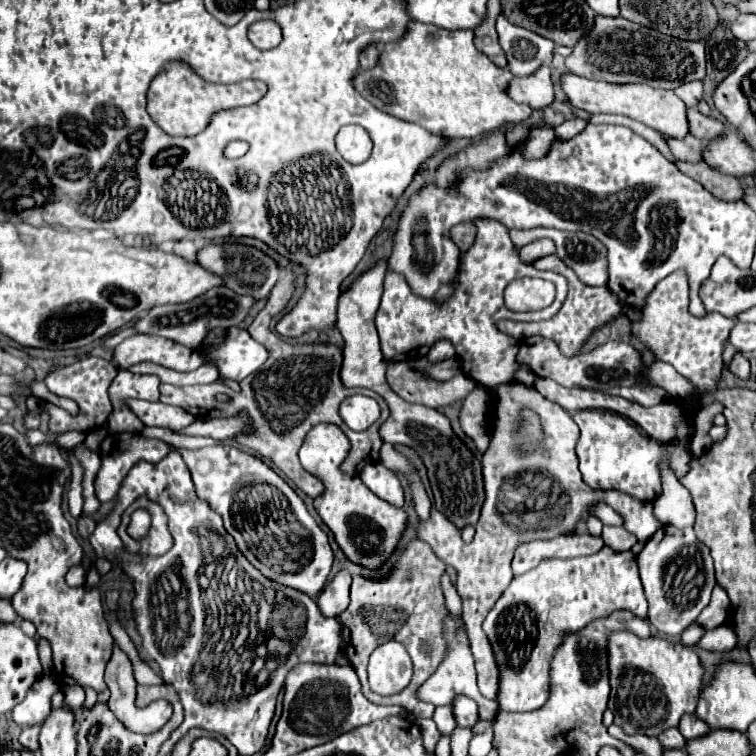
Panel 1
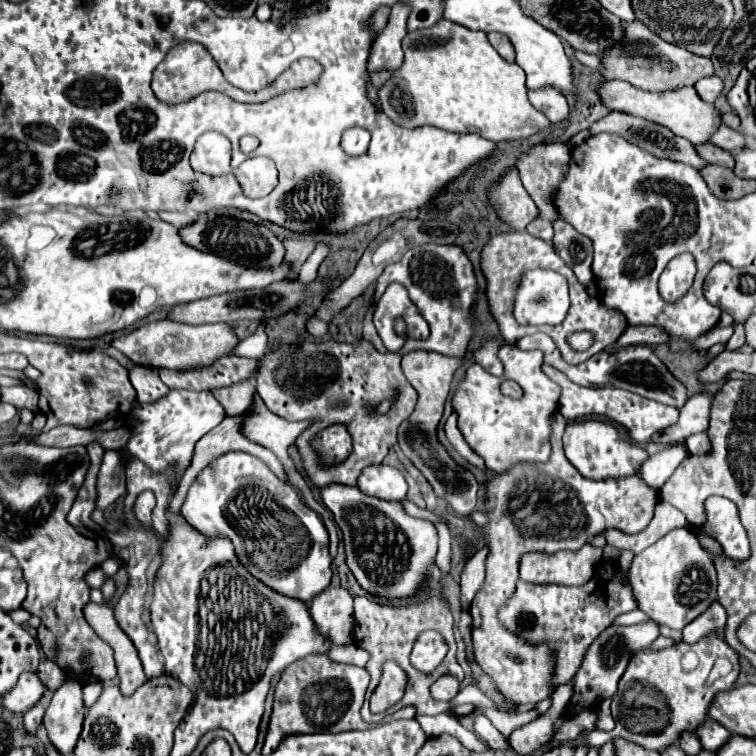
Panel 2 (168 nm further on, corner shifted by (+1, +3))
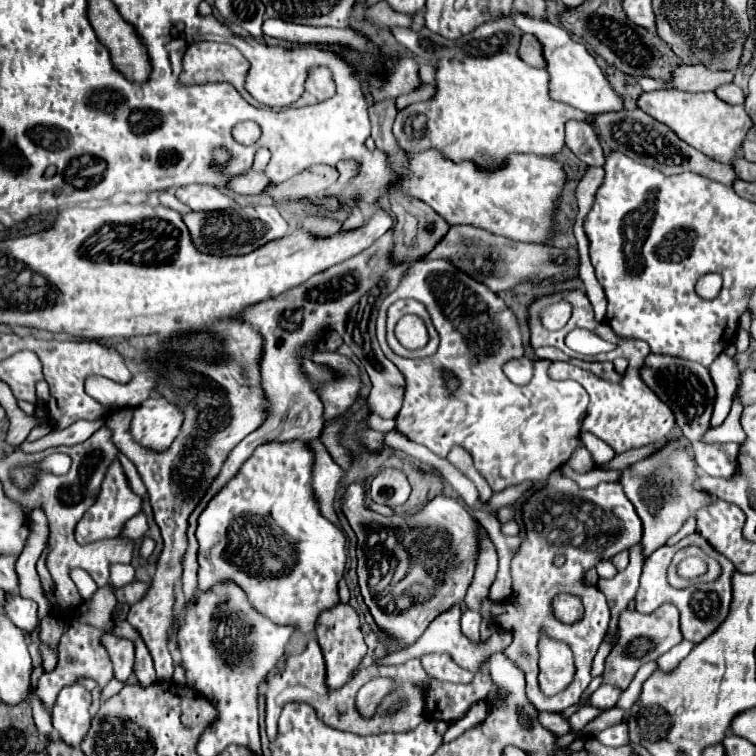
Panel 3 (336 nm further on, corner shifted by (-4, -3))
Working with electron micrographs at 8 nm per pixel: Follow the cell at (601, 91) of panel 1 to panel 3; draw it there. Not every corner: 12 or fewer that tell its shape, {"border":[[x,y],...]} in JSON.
{"border":[[648,91],[638,107],[720,163],[752,127],[712,91]]}

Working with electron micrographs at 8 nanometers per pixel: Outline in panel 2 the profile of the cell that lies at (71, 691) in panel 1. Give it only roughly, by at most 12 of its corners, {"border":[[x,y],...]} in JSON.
{"border":[[99,681],[83,687],[85,705],[97,701],[103,691],[103,685]]}

